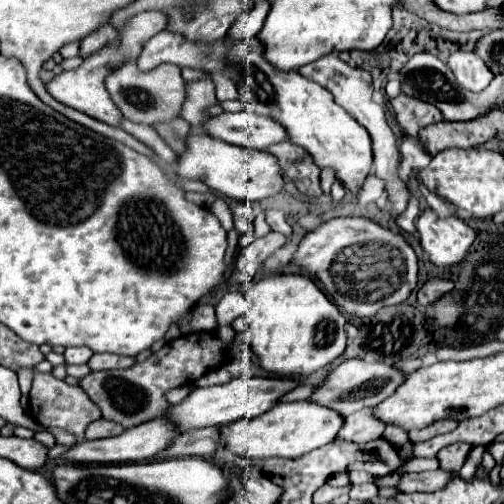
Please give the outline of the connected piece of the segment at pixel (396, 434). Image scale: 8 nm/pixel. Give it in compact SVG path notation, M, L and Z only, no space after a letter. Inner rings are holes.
M395 425L386 426L383 433L383 438L389 442L392 442L392 444L396 445L396 447L400 447L409 440L408 433Z

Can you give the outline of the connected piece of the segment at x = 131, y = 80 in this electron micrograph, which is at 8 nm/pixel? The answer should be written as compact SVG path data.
M133 61L125 63L115 73L111 73L105 85L107 85L107 91L111 93L113 103L121 109L125 119L133 123L149 125L149 127L153 127L155 123L171 121L173 117L179 117L181 105L185 101L185 87L187 87L185 79L181 77L181 69L177 69L177 65L159 65L157 69L143 73L137 69Z

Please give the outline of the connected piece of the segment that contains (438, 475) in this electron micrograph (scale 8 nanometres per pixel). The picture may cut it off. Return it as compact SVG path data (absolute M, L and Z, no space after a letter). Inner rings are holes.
M435 469L435 471L423 471L423 473L405 473L401 475L399 483L395 485L397 491L403 493L417 493L417 491L437 491L445 487L445 481L449 481L449 473Z

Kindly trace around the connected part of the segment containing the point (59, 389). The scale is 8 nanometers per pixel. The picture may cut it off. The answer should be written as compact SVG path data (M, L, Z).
M37 373L35 375L33 387L29 393L29 405L31 405L29 415L33 417L33 421L41 423L43 427L57 427L57 429L63 429L63 431L75 435L77 443L81 443L85 439L83 433L85 433L87 425L101 419L101 411L97 409L97 405L87 397L87 393L81 387L71 387L65 381L55 379L51 373Z

